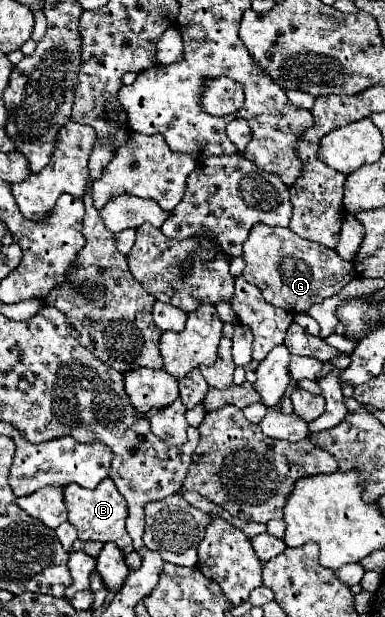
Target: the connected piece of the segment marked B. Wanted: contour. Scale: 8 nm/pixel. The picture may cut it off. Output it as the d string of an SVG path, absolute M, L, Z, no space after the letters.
M111 478L99 482L97 488L87 490L79 484L65 486L65 506L69 512L69 522L77 528L79 540L101 540L101 542L115 542L123 554L133 552L131 536L125 532L125 498L117 492L117 486Z

